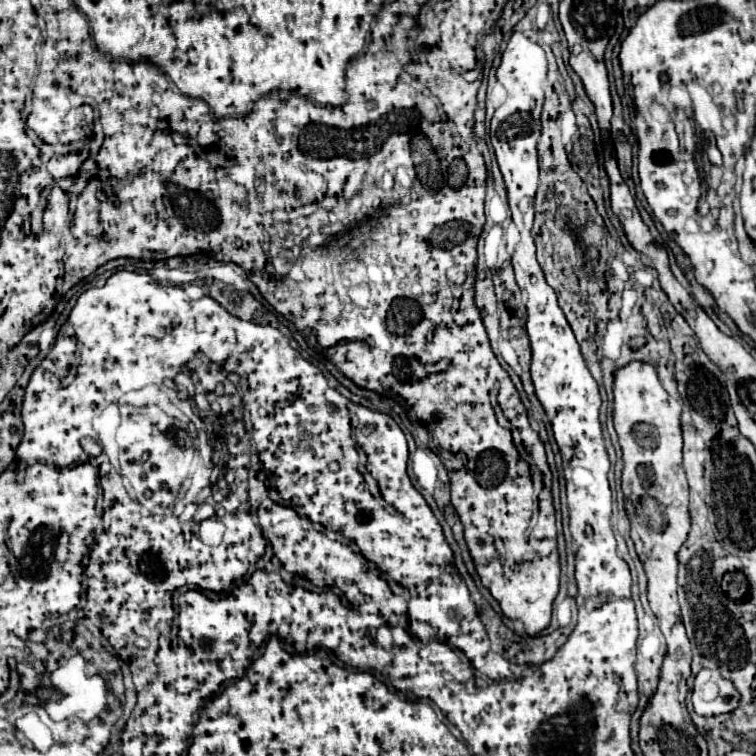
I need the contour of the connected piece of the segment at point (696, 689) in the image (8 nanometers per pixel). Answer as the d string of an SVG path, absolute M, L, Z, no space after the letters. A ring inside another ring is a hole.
M701 670L693 686L693 708L701 716L719 716L733 712L739 706L739 692L731 680L713 676L709 670Z

